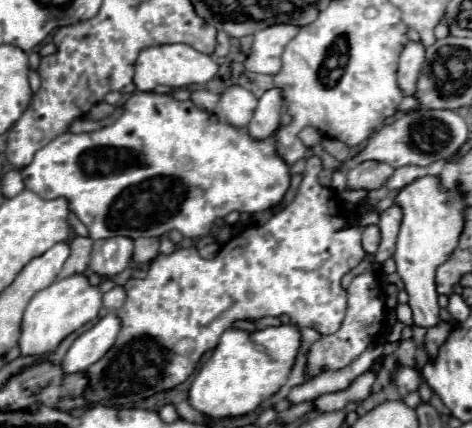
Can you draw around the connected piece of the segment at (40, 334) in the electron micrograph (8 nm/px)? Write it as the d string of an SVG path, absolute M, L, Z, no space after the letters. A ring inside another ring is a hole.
M72 275L66 279L54 281L50 287L38 291L28 303L22 317L22 333L18 339L20 355L50 355L56 347L74 331L84 327L98 317L102 307L102 293L98 287L92 287L84 275Z

